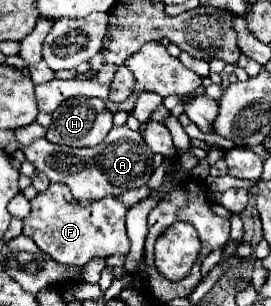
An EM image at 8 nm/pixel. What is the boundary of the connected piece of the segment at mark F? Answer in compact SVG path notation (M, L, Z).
M50 184L48 190L40 192L32 202L32 210L30 214L24 218L24 236L32 238L40 250L44 250L52 260L60 262L60 264L76 264L76 266L84 266L90 258L108 258L112 254L128 254L128 236L126 236L126 212L128 208L124 204L120 204L116 198L108 196L102 200L96 200L92 204L80 204L72 198L72 194L68 192L68 188L64 188L64 184Z

